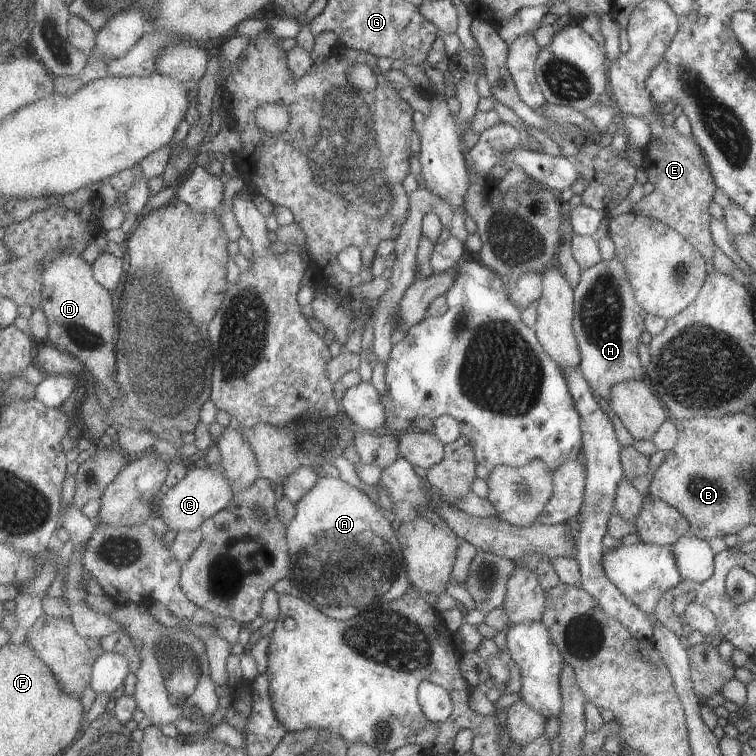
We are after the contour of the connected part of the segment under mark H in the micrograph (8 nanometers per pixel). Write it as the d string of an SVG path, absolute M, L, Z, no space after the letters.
M613 256L605 262L599 261L580 271L580 279L573 292L572 310L571 326L580 352L578 367L591 394L593 394L593 398L595 398L595 402L597 402L597 406L601 408L599 403L604 400L611 410L611 404L609 404L611 386L615 386L623 380L639 380L645 377L643 368L639 364L637 342L639 342L641 332L644 331L643 318L646 316L646 312L633 300L631 284L629 284L625 268L617 256Z

